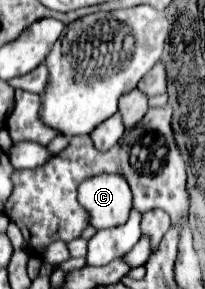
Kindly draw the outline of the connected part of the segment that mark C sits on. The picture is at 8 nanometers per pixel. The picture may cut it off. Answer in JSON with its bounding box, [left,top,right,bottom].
[78,172,132,230]

